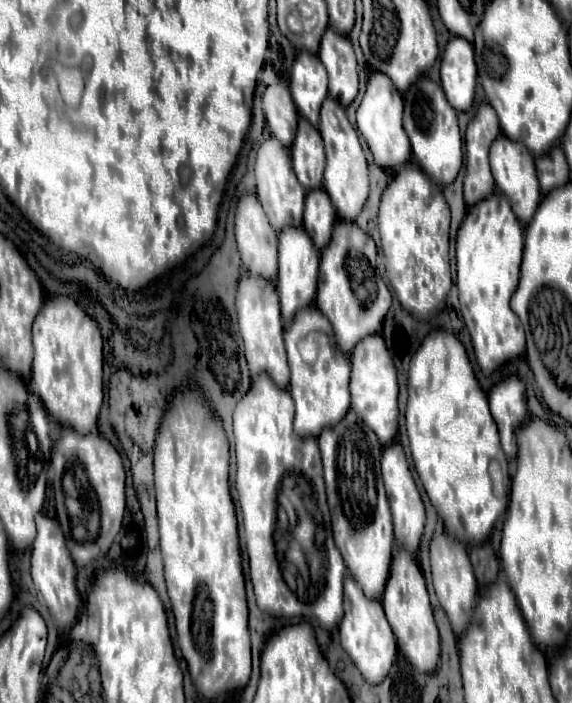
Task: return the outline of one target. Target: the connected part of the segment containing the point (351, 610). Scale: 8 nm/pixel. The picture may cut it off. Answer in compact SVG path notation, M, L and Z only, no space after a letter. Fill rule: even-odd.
M349 575L345 577L345 597L343 597L345 615L339 623L339 635L341 635L341 647L347 651L347 655L353 659L355 667L363 673L363 677L369 683L379 683L387 677L395 655L397 655L397 643L395 635L385 619L383 605L377 599L365 597L363 589L357 585L357 581Z

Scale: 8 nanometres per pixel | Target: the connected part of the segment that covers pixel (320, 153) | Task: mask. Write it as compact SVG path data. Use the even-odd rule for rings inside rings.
M299 117L297 137L291 145L291 157L293 157L293 169L301 185L307 191L321 187L321 177L325 169L323 141L319 129L313 127L305 117Z

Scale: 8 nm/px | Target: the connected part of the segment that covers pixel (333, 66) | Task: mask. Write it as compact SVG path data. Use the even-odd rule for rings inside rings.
M327 27L321 39L319 59L329 73L329 95L347 107L357 97L357 57L347 35Z

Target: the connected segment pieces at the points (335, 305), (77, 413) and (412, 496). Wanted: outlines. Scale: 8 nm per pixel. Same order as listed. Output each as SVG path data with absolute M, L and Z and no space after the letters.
M337 221L329 245L321 251L315 303L331 321L337 345L347 355L361 337L381 329L381 321L391 305L391 295L377 267L375 241L351 221Z
M53 295L47 299L33 323L33 347L35 359L31 389L39 395L47 413L57 417L61 423L73 425L79 433L95 431L103 403L103 335L99 323L71 295Z
M391 443L391 445L387 445L383 449L381 471L383 471L385 489L389 493L389 505L391 505L391 513L393 513L393 525L395 525L397 545L401 545L407 551L415 553L417 547L419 547L423 525L425 525L425 507L423 507L423 501L421 501L419 489L417 489L417 485L413 481L413 475L409 471L409 463L407 463L407 457L403 453L403 447L399 443Z

